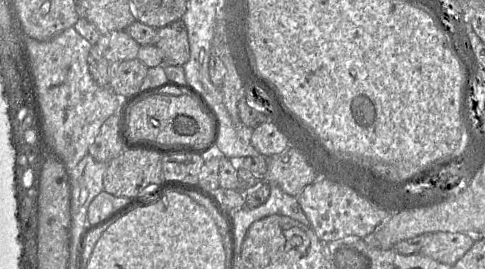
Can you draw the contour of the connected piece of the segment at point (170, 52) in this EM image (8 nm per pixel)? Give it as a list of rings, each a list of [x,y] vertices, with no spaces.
[[[179,19],[156,28],[156,46],[162,52],[162,65],[183,65],[190,57],[187,28]]]

